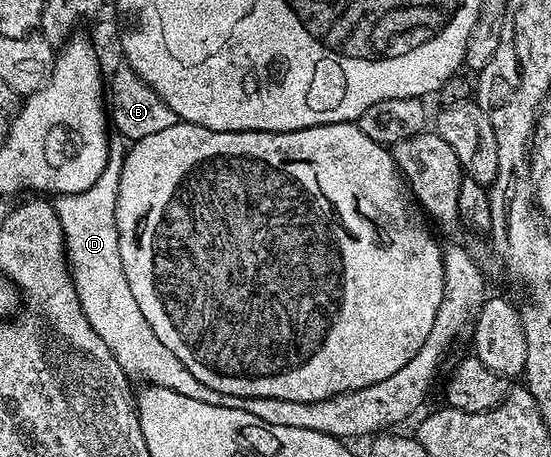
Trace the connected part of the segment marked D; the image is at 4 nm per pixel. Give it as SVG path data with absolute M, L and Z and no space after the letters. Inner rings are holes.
M103 169L101 177L97 177L89 189L76 195L60 195L53 203L65 237L69 274L75 282L81 309L89 325L93 325L93 333L97 333L97 337L109 345L113 357L117 357L121 369L132 380L144 379L144 384L173 389L173 393L193 397L193 401L225 405L229 409L245 409L245 413L253 413L253 417L261 417L261 421L269 425L317 429L317 433L332 435L334 439L352 441L358 435L370 436L380 429L394 428L391 427L394 423L405 422L426 401L451 342L463 330L468 330L469 322L488 294L483 271L475 264L474 257L459 243L446 244L443 247L443 292L441 305L437 305L433 329L429 329L425 345L413 353L409 365L401 365L393 377L385 377L385 381L377 381L377 385L346 391L325 401L281 401L277 397L246 399L217 393L209 389L209 385L201 385L201 381L197 381L197 377L193 377L193 373L189 373L189 369L185 369L185 365L181 365L181 361L177 361L177 357L173 357L173 353L169 353L169 349L157 341L157 333L153 333L153 328L149 326L149 321L145 321L133 298L133 289L129 289L129 281L125 281L125 269L121 265L115 216L118 188L119 179L115 176L115 169Z

